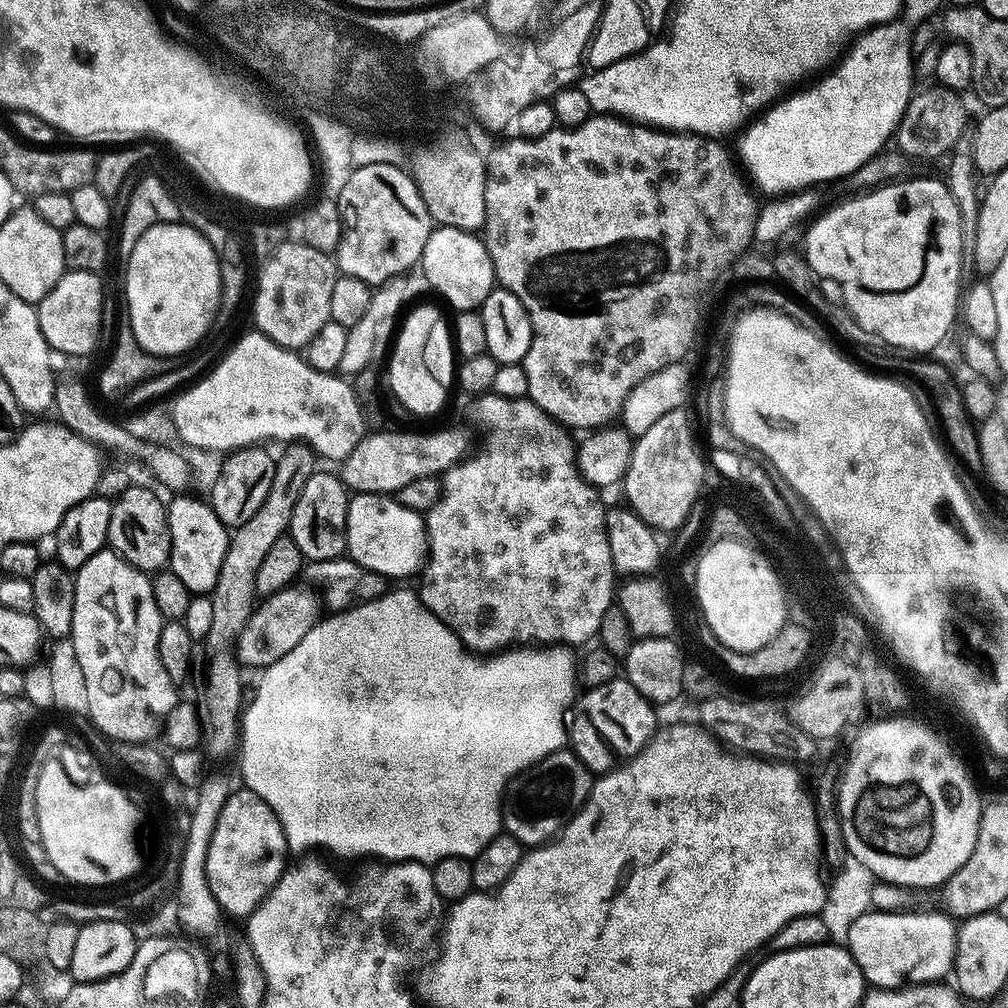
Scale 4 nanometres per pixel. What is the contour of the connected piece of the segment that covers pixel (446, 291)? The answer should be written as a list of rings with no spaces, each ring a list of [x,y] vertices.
[[[433,227],[430,238],[426,238],[418,268],[423,279],[428,279],[429,286],[452,307],[452,310],[479,309],[496,284],[490,254],[483,239],[462,229]]]

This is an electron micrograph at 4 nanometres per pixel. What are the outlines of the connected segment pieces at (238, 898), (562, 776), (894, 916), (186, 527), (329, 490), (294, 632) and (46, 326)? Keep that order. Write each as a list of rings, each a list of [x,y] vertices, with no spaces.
[[[237,788],[237,792],[236,789],[229,791],[226,806],[222,806],[222,814],[218,814],[218,826],[214,826],[214,834],[210,838],[206,854],[206,878],[221,913],[228,915],[229,912],[232,916],[247,918],[272,893],[272,887],[280,881],[280,875],[286,871],[284,856],[289,855],[289,850],[274,810],[270,810],[270,806],[266,806],[266,802],[249,788]]]
[[[561,750],[542,758],[509,781],[504,790],[502,828],[521,846],[547,844],[580,811],[594,783],[593,773],[571,750]]]
[[[869,910],[850,926],[847,950],[854,962],[858,962],[865,981],[873,989],[928,986],[943,981],[944,975],[953,971],[958,924],[951,915],[938,911]]]
[[[176,494],[167,501],[168,525],[172,555],[170,571],[178,574],[193,594],[211,593],[214,582],[218,582],[218,570],[222,570],[222,558],[230,543],[229,529],[214,514],[211,503],[195,500],[189,494]]]
[[[317,470],[310,478],[306,478],[306,486],[302,486],[298,502],[294,502],[294,514],[288,527],[288,532],[305,561],[337,560],[339,556],[345,555],[348,547],[346,514],[349,499],[349,489],[344,487],[343,480],[335,471]]]
[[[294,584],[265,597],[252,612],[236,643],[236,656],[243,667],[263,670],[285,657],[310,632],[322,614],[322,602],[311,588]]]
[[[65,271],[64,277],[57,282],[54,290],[46,294],[38,305],[38,322],[42,334],[53,353],[65,352],[68,356],[88,356],[100,340],[100,323],[104,320],[104,284],[101,277],[94,272]]]

